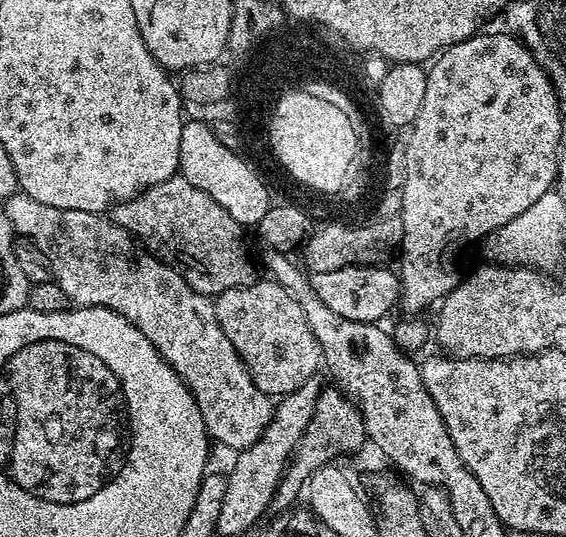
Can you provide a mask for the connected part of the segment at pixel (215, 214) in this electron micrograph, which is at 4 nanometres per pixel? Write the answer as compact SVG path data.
M175 175L162 183L142 190L127 201L120 201L112 209L112 220L124 227L155 257L173 265L198 293L213 298L215 295L250 285L259 280L254 270L250 249L246 246L244 227L200 187L188 179Z

